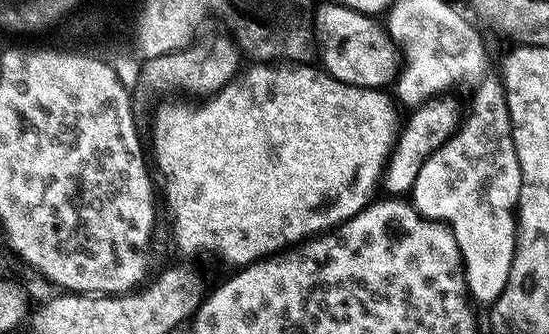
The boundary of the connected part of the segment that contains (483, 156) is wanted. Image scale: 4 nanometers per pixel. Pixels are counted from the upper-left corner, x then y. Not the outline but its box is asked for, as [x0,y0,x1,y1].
[410,79,522,306]

